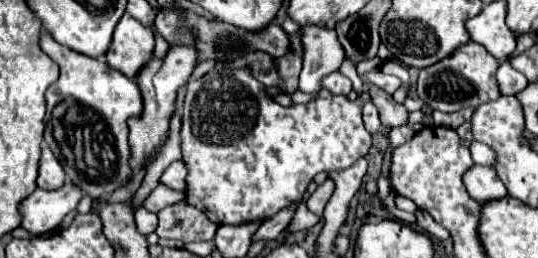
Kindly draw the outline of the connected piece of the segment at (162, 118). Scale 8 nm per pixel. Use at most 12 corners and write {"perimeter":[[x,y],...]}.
{"perimeter":[[172,44],[138,74],[142,118],[130,118],[130,166],[168,136],[176,90],[196,66],[196,48]]}

